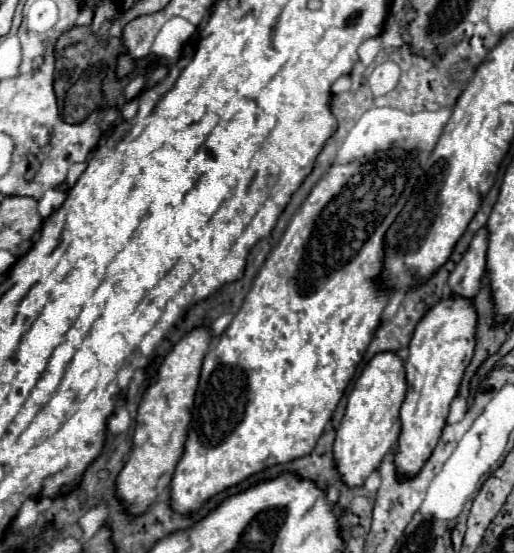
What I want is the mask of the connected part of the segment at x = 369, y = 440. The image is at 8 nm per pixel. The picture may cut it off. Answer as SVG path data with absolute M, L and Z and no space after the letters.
M382 353L372 357L356 379L354 389L348 397L344 419L334 439L334 469L340 481L348 487L360 487L372 471L380 467L382 457L396 447L400 435L400 405L406 393L406 371L404 361L396 353Z

